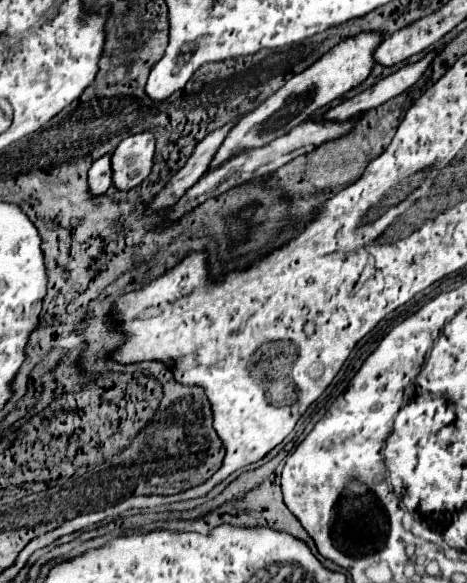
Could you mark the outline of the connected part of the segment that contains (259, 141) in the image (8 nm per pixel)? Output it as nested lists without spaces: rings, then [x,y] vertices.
[[[356,34],[354,38],[342,40],[338,46],[334,46],[330,54],[324,54],[322,58],[318,58],[314,66],[308,66],[306,70],[302,70],[302,74],[296,74],[294,78],[290,78],[276,94],[272,94],[256,110],[244,116],[242,122],[238,122],[238,126],[232,128],[232,132],[226,136],[226,140],[218,148],[218,154],[214,156],[210,168],[222,166],[226,160],[230,160],[242,150],[266,146],[280,134],[286,134],[300,122],[308,120],[312,112],[316,112],[318,108],[330,104],[336,98],[342,98],[346,92],[362,84],[376,64],[374,48],[380,46],[380,42],[382,42],[382,34]]]

